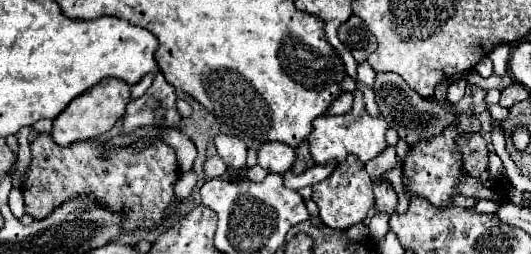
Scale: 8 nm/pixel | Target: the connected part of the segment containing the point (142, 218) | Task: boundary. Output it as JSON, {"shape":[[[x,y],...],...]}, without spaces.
{"shape":[[[42,132],[30,144],[32,162],[24,172],[22,194],[24,212],[34,220],[44,220],[54,208],[76,196],[90,196],[96,204],[108,208],[110,212],[120,212],[124,220],[124,232],[134,232],[138,228],[152,230],[162,224],[168,216],[170,206],[180,202],[174,194],[174,184],[180,176],[180,166],[176,162],[174,148],[164,140],[152,140],[144,150],[106,148],[100,140],[82,140],[70,146],[58,146],[50,134]]]}

